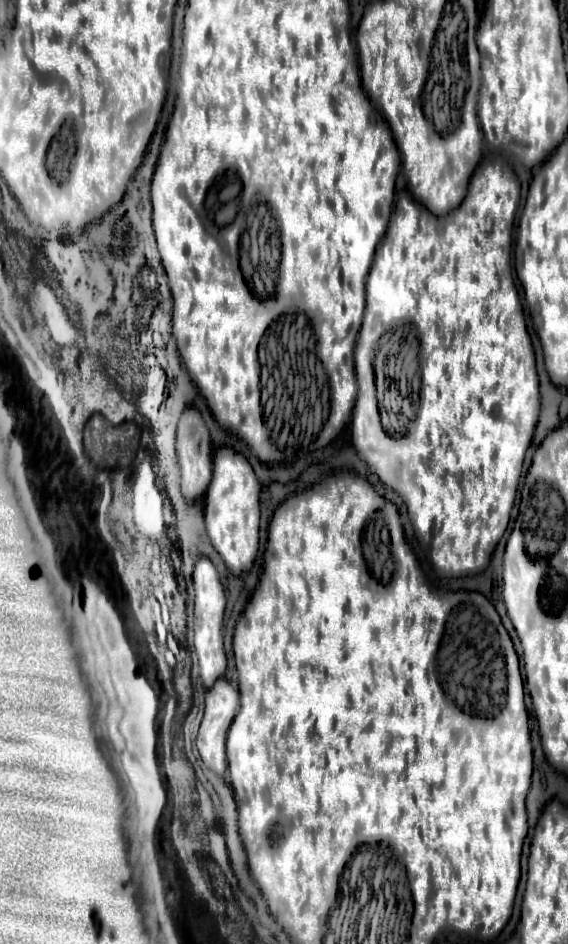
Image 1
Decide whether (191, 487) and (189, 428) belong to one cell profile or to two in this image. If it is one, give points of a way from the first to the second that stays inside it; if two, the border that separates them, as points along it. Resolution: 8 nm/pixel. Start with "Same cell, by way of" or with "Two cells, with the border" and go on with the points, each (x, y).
Same cell, by way of (194, 475)

